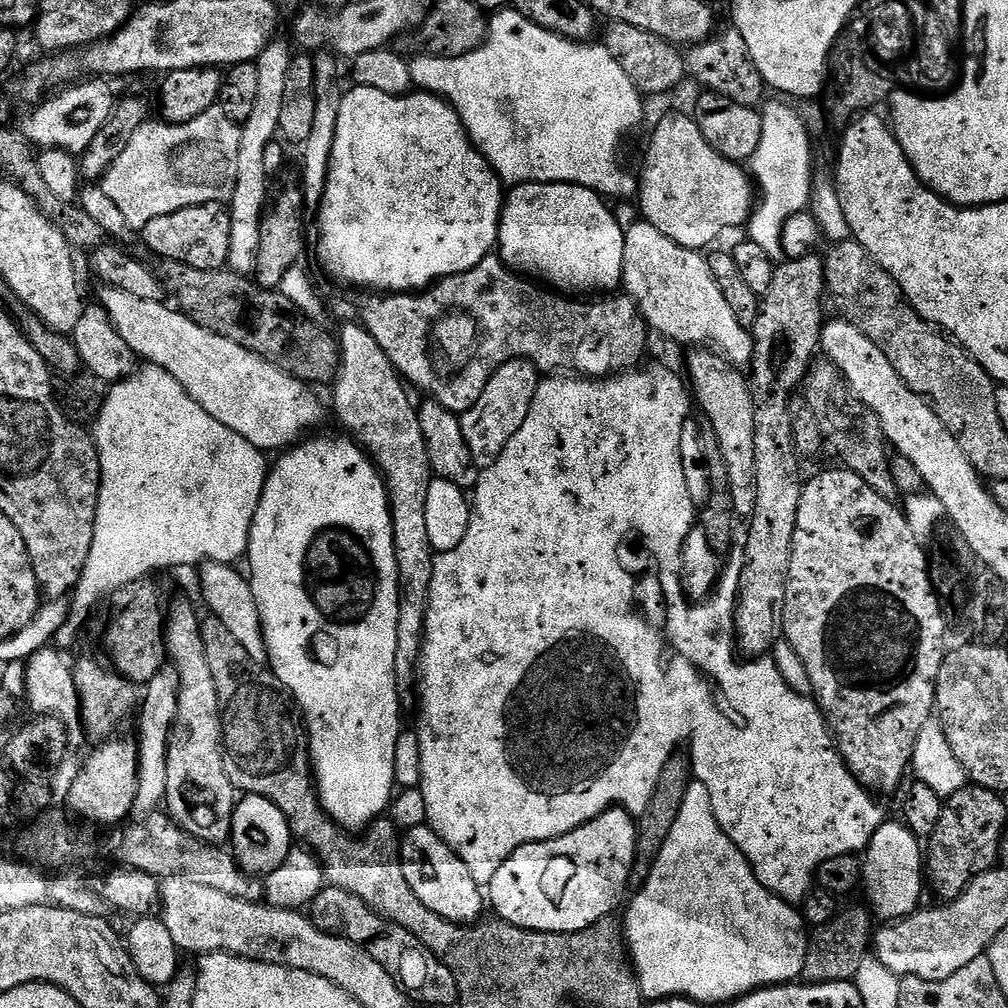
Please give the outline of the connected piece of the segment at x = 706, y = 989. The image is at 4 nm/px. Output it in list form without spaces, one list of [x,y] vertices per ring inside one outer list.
[[[699,782],[689,783],[686,790],[686,798],[682,798],[682,810],[678,810],[678,818],[674,818],[674,827],[670,829],[670,838],[662,846],[658,858],[652,867],[650,878],[646,886],[642,886],[632,900],[632,905],[628,908],[628,913],[622,916],[622,935],[626,941],[628,955],[632,961],[632,967],[636,969],[636,977],[640,983],[640,993],[644,995],[645,1001],[655,1002],[669,998],[683,998],[694,1000],[697,1005],[704,1004],[724,1004],[731,1005],[732,1001],[739,1000],[741,996],[748,995],[749,992],[757,992],[759,988],[771,988],[773,984],[791,984],[799,981],[803,974],[803,967],[806,966],[806,956],[808,941],[810,937],[809,929],[804,923],[803,915],[796,912],[789,901],[775,896],[754,874],[754,870],[748,865],[748,860],[730,842],[730,838],[722,830],[718,818],[712,813],[712,803],[710,802],[710,790],[705,784]]]

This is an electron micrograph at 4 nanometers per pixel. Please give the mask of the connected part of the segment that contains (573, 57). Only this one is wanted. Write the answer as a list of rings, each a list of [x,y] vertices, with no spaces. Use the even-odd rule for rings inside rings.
[[[505,7],[505,12],[500,12],[496,17],[491,17],[486,28],[486,39],[480,47],[472,52],[467,52],[465,56],[458,58],[446,58],[445,56],[418,56],[410,63],[410,78],[417,89],[432,93],[433,96],[441,96],[443,100],[452,105],[454,111],[460,116],[460,121],[468,131],[468,137],[475,144],[478,151],[488,160],[489,166],[495,170],[497,176],[505,185],[515,186],[517,184],[577,184],[583,188],[589,188],[600,193],[605,198],[611,196],[633,195],[634,180],[628,177],[626,169],[620,165],[620,160],[616,155],[620,152],[620,139],[624,135],[631,134],[632,124],[640,124],[644,120],[644,104],[642,93],[622,74],[610,76],[612,71],[612,55],[608,49],[596,42],[577,42],[567,40],[550,30],[542,30],[534,22],[530,22],[515,8]]]

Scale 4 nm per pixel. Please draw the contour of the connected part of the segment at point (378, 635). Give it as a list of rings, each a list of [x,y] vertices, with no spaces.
[[[320,436],[317,440],[305,439],[287,449],[279,457],[281,460],[271,465],[268,481],[264,483],[264,493],[252,519],[246,565],[248,564],[249,568],[247,571],[250,573],[254,602],[258,602],[260,625],[268,647],[270,671],[290,693],[306,725],[308,750],[320,794],[320,804],[328,812],[328,816],[341,828],[364,830],[375,824],[389,811],[394,793],[398,788],[394,774],[394,746],[398,746],[398,738],[402,731],[402,725],[400,725],[402,705],[396,689],[400,579],[398,578],[398,558],[394,550],[392,508],[388,505],[388,488],[384,485],[384,477],[380,475],[380,469],[372,463],[372,457],[359,444],[348,438],[343,439],[339,440],[336,436]]]

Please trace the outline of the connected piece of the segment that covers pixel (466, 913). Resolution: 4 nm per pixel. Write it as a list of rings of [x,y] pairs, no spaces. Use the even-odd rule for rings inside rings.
[[[427,826],[410,828],[403,833],[399,846],[400,864],[404,868],[406,882],[410,882],[410,890],[418,894],[418,902],[422,902],[426,910],[434,910],[434,914],[455,924],[469,926],[485,915],[486,896],[481,884],[474,882],[470,866],[466,866],[466,862],[456,856],[453,848],[438,833]]]

